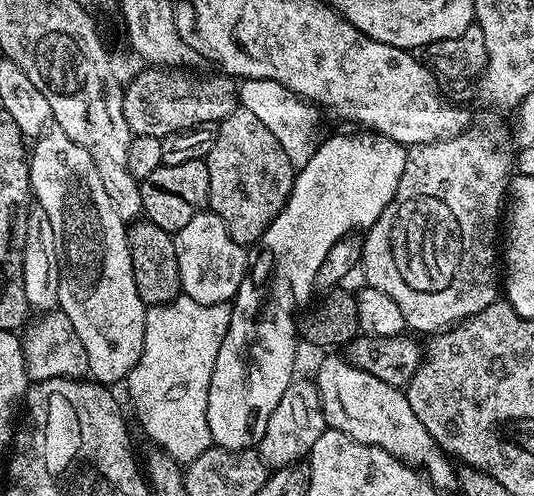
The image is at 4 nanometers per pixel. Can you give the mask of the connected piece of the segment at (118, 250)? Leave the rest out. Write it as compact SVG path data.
M57 127L48 128L47 132L34 142L33 148L29 153L29 164L31 166L31 192L38 208L45 211L45 215L53 227L55 248L59 250L58 308L68 317L70 323L73 323L73 328L77 331L77 336L81 339L82 346L85 347L90 376L101 385L115 387L118 381L119 384L126 382L127 376L131 374L133 367L141 359L143 344L145 343L145 315L148 311L148 306L144 305L141 301L141 295L138 294L137 286L134 283L133 263L130 259L130 243L128 241L128 226L121 219L121 215L117 215L116 209L113 208L113 203L109 203L109 195L105 195L105 187L101 183L101 175L97 175L97 167L93 167L93 159L89 155L89 151L85 151L85 147L77 147L77 143L73 143L73 139L69 139L69 135L65 135L65 131L61 131Z

